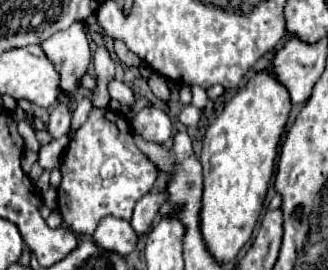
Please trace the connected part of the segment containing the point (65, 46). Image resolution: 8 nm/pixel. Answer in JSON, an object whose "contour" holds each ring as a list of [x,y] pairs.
{"contour":[[[73,23],[69,29],[57,31],[41,43],[41,49],[59,73],[59,91],[63,95],[75,93],[81,85],[81,77],[89,69],[89,43],[83,23]]]}

